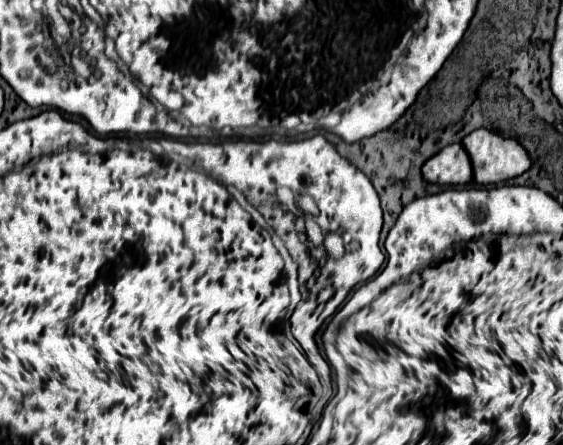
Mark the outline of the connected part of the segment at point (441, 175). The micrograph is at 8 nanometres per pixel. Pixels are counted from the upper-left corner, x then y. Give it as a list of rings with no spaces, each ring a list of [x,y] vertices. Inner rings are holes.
[[[462,144],[446,146],[422,166],[422,178],[430,184],[460,186],[472,180],[472,166]]]

